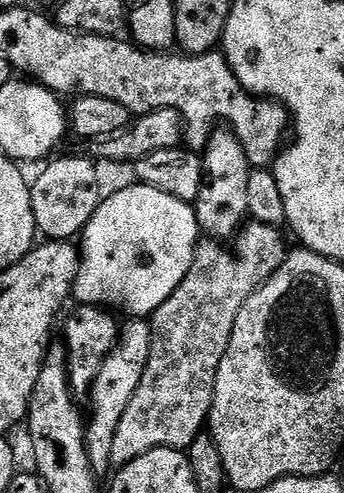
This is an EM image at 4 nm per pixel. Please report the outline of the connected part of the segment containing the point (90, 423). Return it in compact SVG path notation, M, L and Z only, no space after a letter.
M129 319L120 326L117 345L107 355L103 367L99 367L99 375L95 379L93 389L87 398L93 404L93 414L88 414L85 426L85 446L93 472L97 475L108 474L111 469L111 447L115 444L115 431L119 427L119 419L123 419L123 411L127 411L127 403L131 403L131 395L135 395L135 387L139 387L139 379L143 379L143 371L147 371L147 359L151 359L151 327L145 319Z

